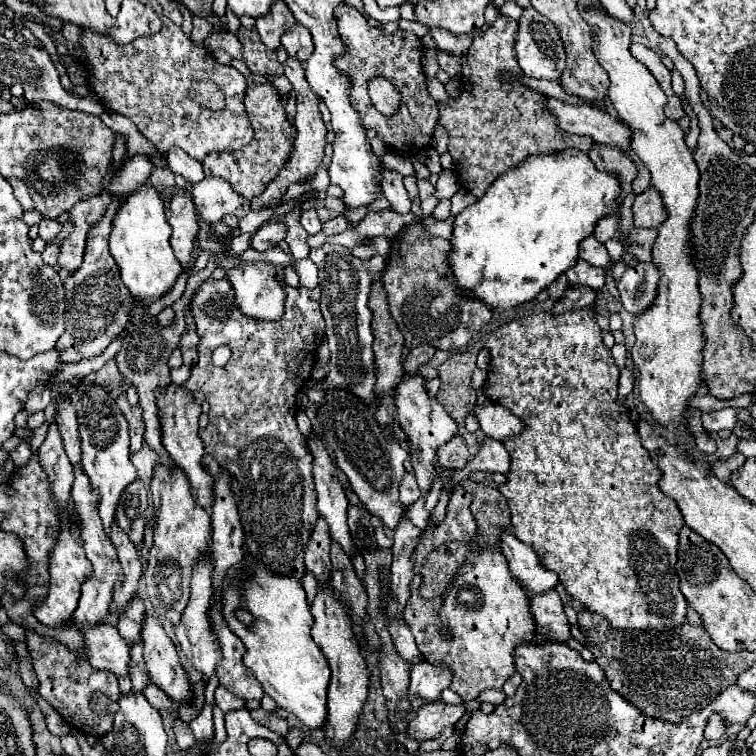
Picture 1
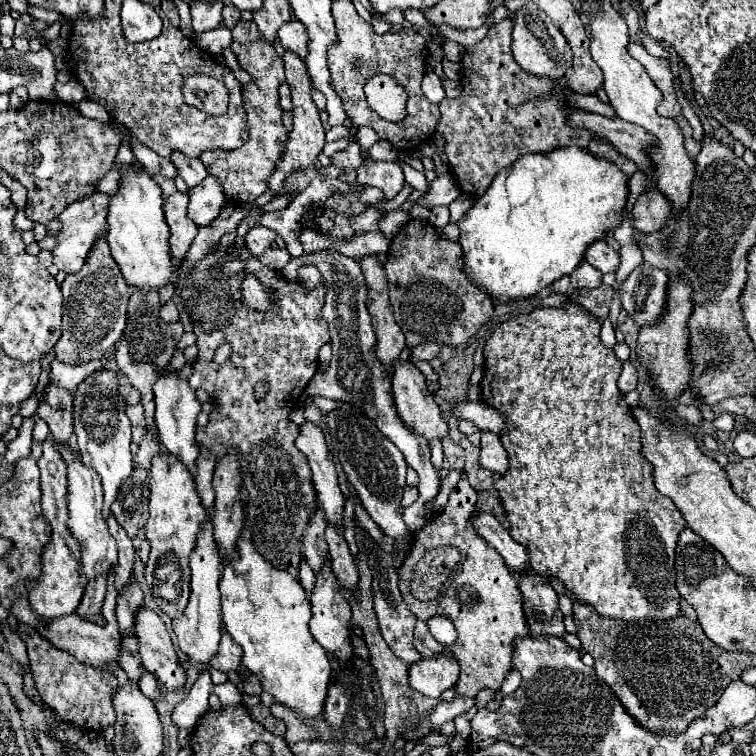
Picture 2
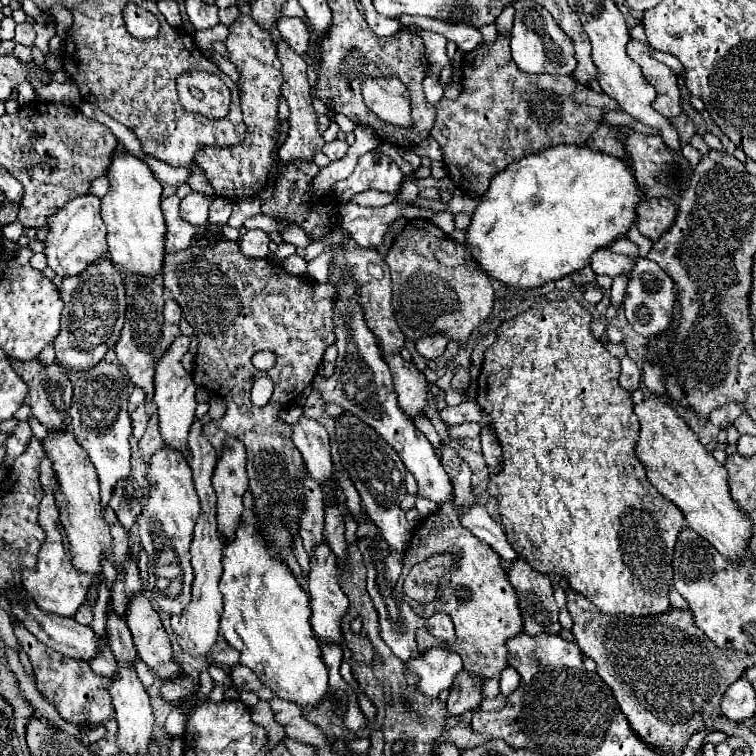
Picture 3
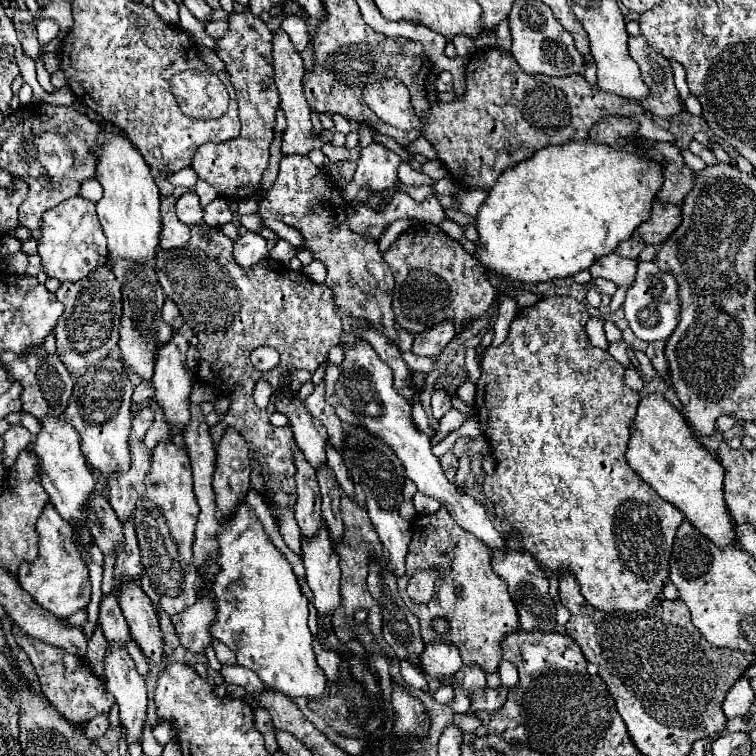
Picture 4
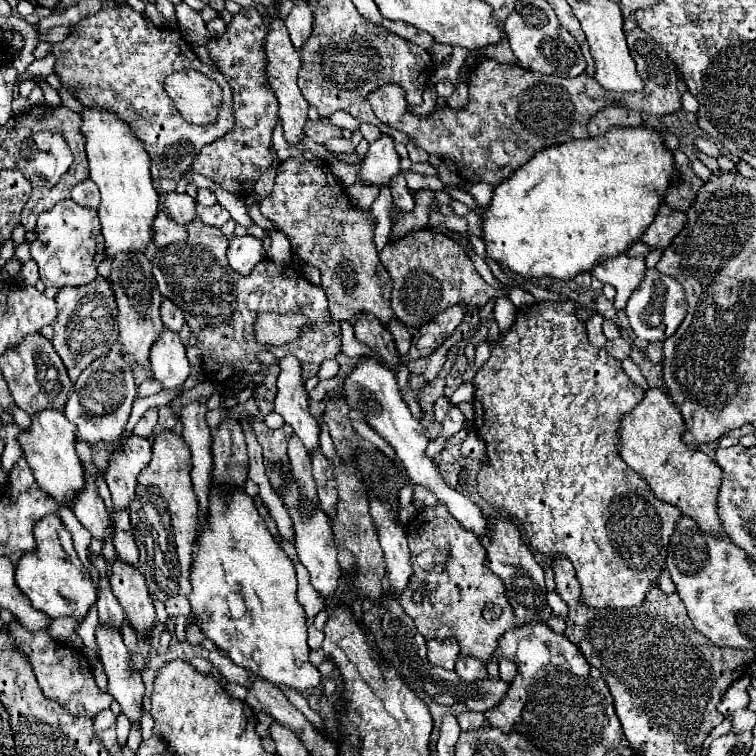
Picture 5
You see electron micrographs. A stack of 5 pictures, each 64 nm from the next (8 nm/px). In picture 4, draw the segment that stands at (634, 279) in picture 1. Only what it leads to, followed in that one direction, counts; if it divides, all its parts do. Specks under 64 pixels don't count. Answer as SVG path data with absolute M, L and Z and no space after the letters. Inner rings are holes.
M640 262L638 264L638 276L632 284L630 292L626 294L624 302L626 320L632 328L632 332L644 340L644 342L656 342L656 340L668 340L668 336L674 332L674 328L680 322L680 300L678 300L678 284L672 274L660 272L654 262Z

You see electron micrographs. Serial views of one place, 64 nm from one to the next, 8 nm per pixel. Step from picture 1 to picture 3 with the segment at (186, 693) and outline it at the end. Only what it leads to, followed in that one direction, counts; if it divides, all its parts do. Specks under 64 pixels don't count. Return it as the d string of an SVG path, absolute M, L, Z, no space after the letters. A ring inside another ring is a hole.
M134 594L130 598L126 608L126 624L132 632L138 656L162 680L176 678L180 674L180 666L172 660L170 640L158 618L158 612L144 594Z

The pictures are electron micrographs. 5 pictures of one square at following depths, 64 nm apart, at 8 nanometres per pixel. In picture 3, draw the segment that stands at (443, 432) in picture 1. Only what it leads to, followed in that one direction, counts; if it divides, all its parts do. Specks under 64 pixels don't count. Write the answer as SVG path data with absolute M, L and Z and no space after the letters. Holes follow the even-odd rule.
M382 352L382 358L392 370L394 390L398 394L398 402L402 410L406 410L406 416L414 418L416 414L424 412L428 400L426 378L418 372L418 368L412 362L406 362L398 352L392 354Z

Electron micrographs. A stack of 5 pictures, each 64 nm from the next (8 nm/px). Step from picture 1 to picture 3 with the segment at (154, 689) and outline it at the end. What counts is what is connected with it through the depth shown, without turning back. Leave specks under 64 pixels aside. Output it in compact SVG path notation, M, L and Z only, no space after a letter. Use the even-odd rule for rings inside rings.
M140 656L136 658L136 672L138 672L138 678L142 680L142 684L146 686L146 690L148 690L148 686L152 686L152 682L154 682L154 674L150 672L150 668L146 668L146 664L142 664L142 660L140 660Z

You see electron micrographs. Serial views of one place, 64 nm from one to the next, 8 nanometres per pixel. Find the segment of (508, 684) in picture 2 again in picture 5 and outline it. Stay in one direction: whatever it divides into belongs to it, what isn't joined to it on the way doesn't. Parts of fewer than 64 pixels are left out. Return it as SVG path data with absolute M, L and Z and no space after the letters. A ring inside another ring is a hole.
M500 658L500 678L512 682L514 676L516 676L516 662L508 658Z

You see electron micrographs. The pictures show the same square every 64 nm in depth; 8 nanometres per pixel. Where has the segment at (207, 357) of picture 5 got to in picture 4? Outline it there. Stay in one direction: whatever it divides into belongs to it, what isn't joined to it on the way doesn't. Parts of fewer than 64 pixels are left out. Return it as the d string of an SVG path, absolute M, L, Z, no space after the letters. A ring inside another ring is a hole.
M192 226L190 230L192 238L184 248L172 248L172 250L160 250L156 254L156 274L158 282L164 290L164 294L180 308L186 324L198 334L198 350L200 350L200 366L198 366L198 378L206 384L212 384L216 390L232 390L232 406L228 414L212 428L212 440L218 442L222 438L222 430L236 428L248 442L250 452L256 450L262 466L262 476L266 482L268 498L264 498L272 508L292 508L294 506L294 462L292 462L292 450L294 450L294 436L292 428L274 428L268 418L276 410L276 396L280 388L280 380L286 372L292 376L292 390L298 390L304 382L312 378L318 364L328 358L330 348L340 344L342 336L342 314L334 308L334 294L326 284L316 284L310 278L306 278L302 272L290 270L286 264L274 262L270 258L260 260L252 268L238 268L232 260L232 246L234 242L224 236L218 228L210 226ZM258 346L272 346L280 354L280 364L268 372L258 372L250 362L250 352ZM264 378L274 394L270 398L270 404L266 408L258 408L254 404L254 384Z

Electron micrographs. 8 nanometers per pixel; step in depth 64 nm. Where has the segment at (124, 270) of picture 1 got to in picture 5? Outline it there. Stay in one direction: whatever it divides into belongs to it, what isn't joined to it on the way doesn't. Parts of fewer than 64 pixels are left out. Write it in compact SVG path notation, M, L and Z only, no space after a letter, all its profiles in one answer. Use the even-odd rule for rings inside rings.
M84 108L80 116L80 132L86 138L90 180L98 186L102 196L98 216L102 222L102 236L106 240L106 256L144 250L152 242L152 220L160 206L158 192L152 186L144 144L132 132L132 128L112 112L100 108Z

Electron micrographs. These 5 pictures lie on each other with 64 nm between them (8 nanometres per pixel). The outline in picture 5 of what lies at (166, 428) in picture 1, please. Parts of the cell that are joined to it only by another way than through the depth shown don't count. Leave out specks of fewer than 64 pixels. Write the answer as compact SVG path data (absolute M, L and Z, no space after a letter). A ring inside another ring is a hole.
M164 330L160 334L160 338L150 348L150 366L154 378L164 390L182 392L182 384L190 374L190 364L178 332Z

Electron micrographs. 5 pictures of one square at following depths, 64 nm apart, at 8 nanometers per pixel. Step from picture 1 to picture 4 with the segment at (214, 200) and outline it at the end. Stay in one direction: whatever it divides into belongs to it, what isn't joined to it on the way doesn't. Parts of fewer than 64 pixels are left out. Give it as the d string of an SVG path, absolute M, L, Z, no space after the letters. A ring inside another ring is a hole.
M186 192L176 200L176 216L188 226L196 226L202 222L202 206L194 192Z

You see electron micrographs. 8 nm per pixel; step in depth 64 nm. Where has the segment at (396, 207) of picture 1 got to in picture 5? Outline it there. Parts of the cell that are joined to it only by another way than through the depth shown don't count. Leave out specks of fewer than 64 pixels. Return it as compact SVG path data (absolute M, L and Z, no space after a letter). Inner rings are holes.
M382 134L376 142L370 144L358 176L362 182L382 186L388 184L390 178L400 172L398 164L400 156L394 150L394 140L388 134Z

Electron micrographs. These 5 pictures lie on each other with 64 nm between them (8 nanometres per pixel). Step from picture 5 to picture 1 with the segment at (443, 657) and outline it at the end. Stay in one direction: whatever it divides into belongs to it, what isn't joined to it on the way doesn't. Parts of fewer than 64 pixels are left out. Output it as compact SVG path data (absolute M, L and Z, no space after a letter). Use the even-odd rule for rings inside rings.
M420 662L412 666L410 692L434 702L440 700L440 692L450 686L450 680L452 680L452 670L446 664L434 666L428 662Z

